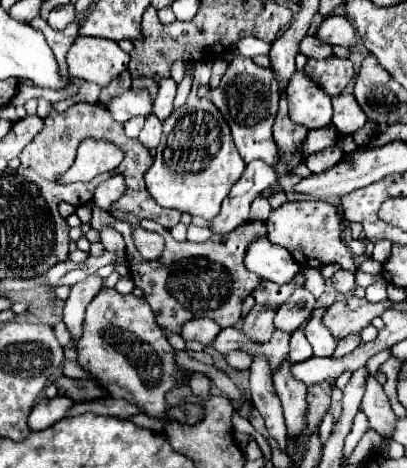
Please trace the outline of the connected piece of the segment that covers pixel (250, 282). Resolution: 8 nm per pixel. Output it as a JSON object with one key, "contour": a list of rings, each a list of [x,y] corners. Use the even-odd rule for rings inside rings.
{"contour":[[[95,206],[93,218],[91,218],[91,228],[101,232],[105,226],[111,226],[123,234],[125,244],[127,244],[127,258],[129,258],[127,262],[129,262],[131,278],[133,278],[135,286],[145,292],[145,300],[149,302],[157,324],[171,332],[179,332],[179,328],[185,320],[191,320],[197,316],[211,318],[221,328],[237,326],[241,304],[245,302],[247,296],[251,296],[263,284],[263,278],[257,276],[255,272],[247,270],[245,262],[243,262],[251,242],[267,236],[267,228],[263,222],[249,220],[229,234],[215,234],[207,242],[195,244],[189,240],[177,242],[171,236],[171,232],[165,230],[163,226],[143,220],[145,230],[157,232],[165,238],[165,252],[157,260],[143,260],[139,256],[139,252],[135,250],[129,224],[115,220],[111,214],[107,214],[105,210],[99,210]]]}

